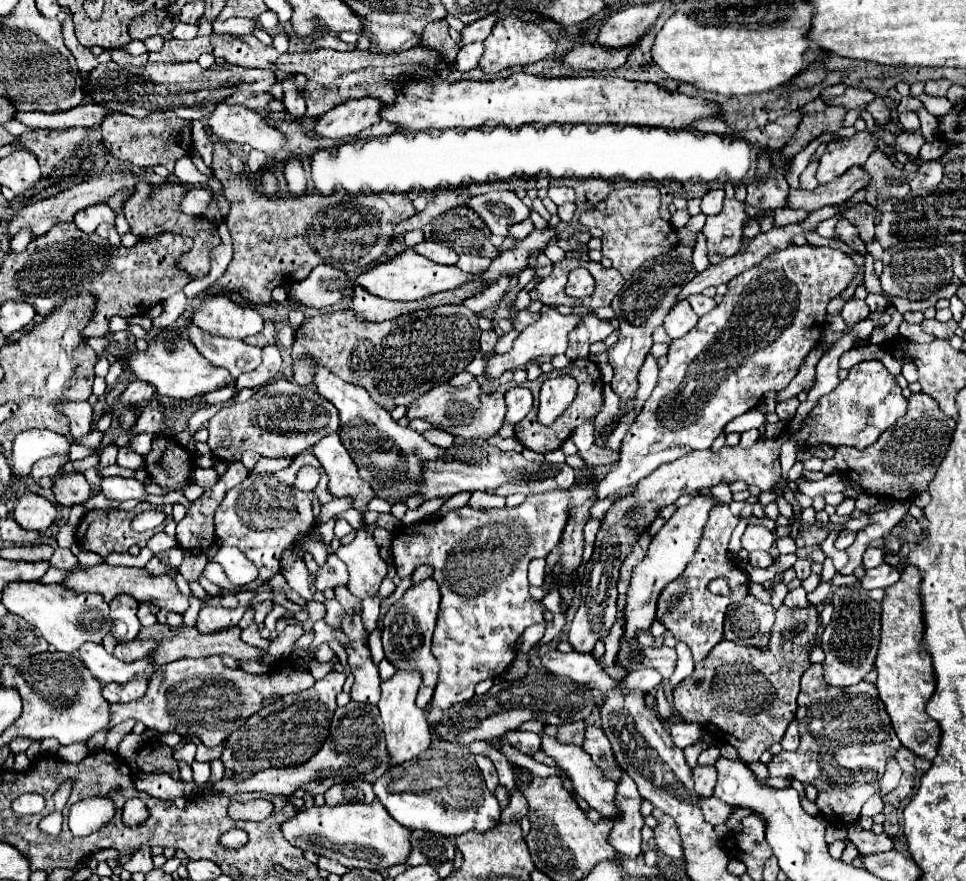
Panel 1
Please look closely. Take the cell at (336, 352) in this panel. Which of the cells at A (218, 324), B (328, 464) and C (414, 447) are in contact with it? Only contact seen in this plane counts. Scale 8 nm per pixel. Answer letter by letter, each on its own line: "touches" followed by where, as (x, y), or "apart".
A: apart
B: apart
C: touches (347, 382)

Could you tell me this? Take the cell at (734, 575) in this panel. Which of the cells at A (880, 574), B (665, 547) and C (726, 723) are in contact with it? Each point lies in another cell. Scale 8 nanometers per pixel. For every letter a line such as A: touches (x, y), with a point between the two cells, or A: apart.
A: apart
B: touches (687, 564)
C: touches (709, 651)

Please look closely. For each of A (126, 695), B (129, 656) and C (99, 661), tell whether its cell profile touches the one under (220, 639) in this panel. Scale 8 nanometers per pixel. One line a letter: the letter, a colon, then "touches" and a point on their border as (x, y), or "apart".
A: apart
B: touches (150, 639)
C: touches (152, 660)

